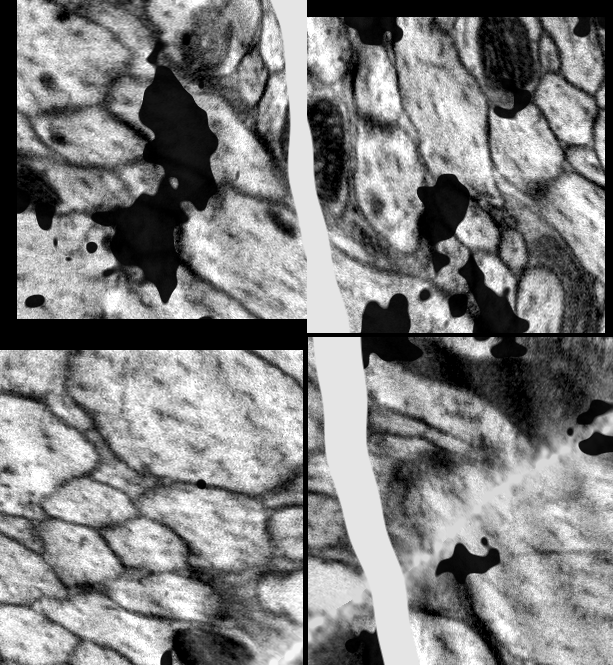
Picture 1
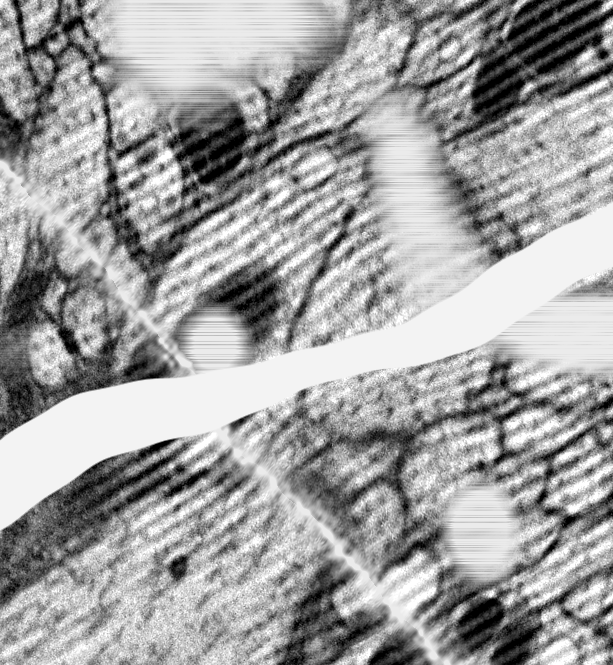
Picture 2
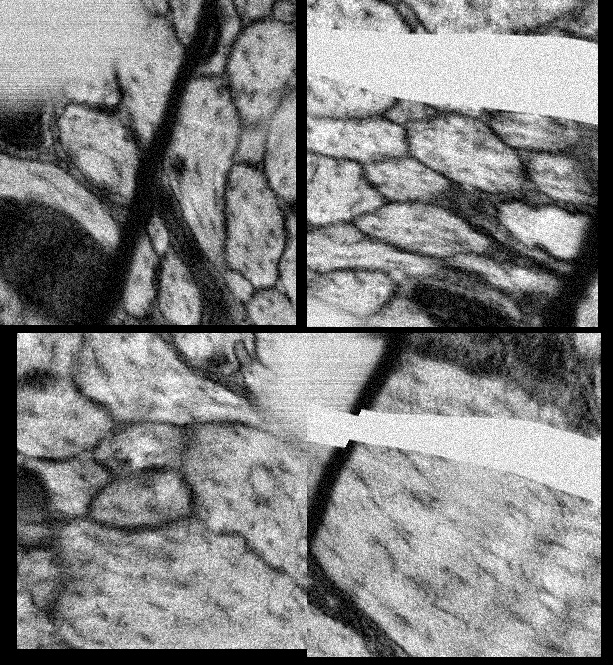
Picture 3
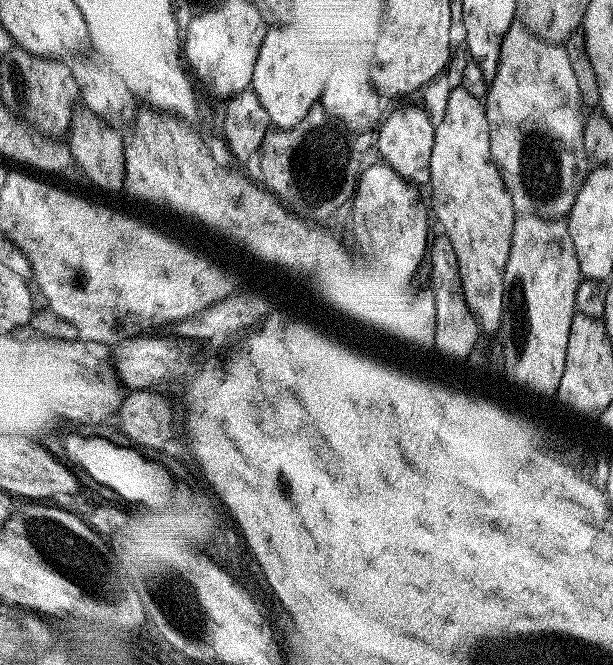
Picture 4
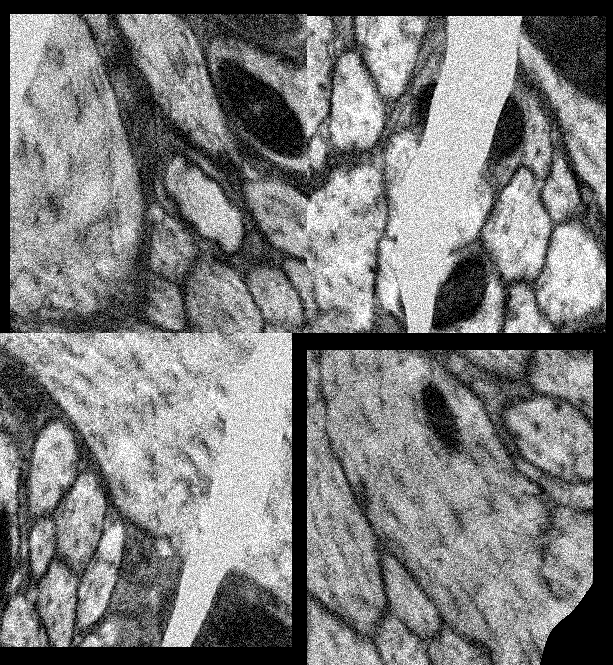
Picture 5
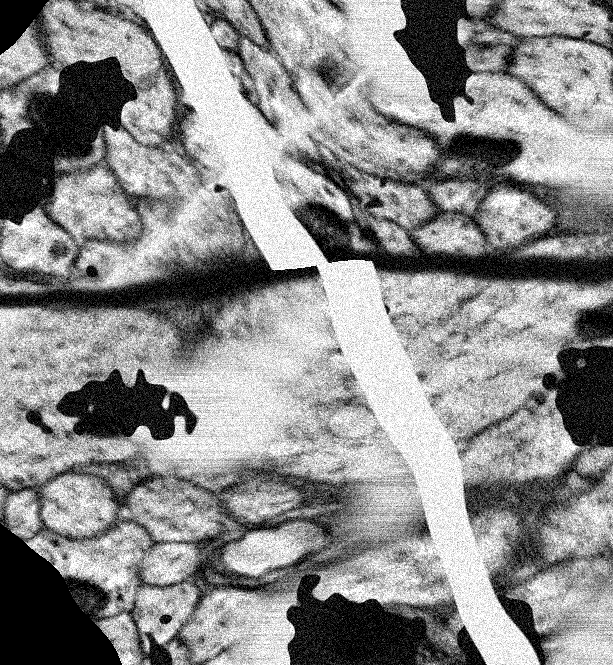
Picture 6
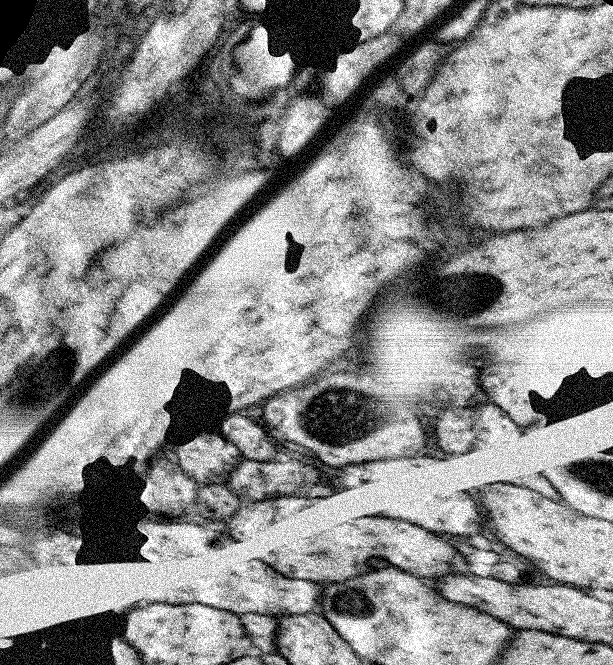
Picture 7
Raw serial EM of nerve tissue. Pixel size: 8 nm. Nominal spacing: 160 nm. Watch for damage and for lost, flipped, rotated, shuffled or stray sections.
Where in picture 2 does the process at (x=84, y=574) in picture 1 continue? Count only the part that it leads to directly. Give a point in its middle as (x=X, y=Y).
(x=582, y=478)

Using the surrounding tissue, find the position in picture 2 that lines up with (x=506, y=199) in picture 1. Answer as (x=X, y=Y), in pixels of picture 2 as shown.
(x=32, y=230)

